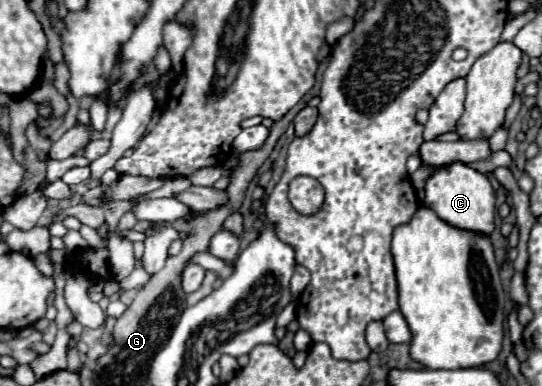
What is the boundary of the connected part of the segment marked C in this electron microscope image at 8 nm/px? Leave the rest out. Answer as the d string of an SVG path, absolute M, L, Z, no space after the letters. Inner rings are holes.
M454 162L450 166L440 168L444 174L448 174L444 180L442 178L432 178L432 182L426 182L424 188L424 204L430 206L436 216L444 222L448 222L454 228L460 230L472 230L478 234L492 234L494 230L494 212L496 212L496 194L488 182L488 178L466 164Z

